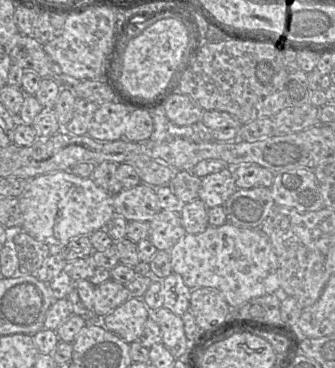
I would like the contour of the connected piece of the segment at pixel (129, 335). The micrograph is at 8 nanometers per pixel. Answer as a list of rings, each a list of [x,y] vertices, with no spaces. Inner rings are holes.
[[[140,298],[127,301],[101,319],[101,324],[128,344],[136,342],[151,316],[151,311]]]

